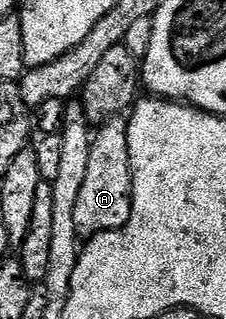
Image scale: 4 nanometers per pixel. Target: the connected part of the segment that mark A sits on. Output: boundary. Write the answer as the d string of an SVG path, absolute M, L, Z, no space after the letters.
M111 118L95 131L86 181L78 192L78 204L74 208L74 225L81 239L87 240L125 226L132 215L132 165L130 164L130 140L128 118Z

